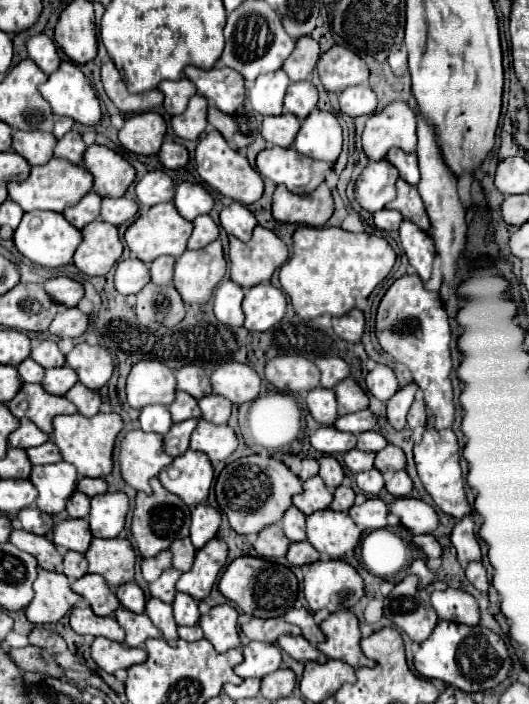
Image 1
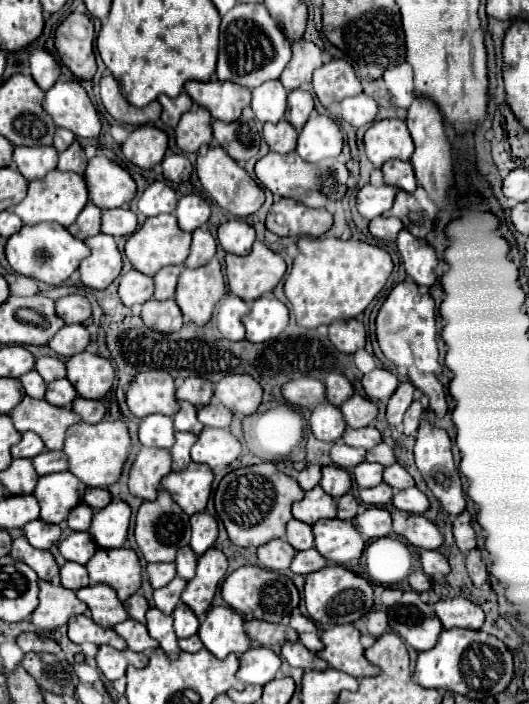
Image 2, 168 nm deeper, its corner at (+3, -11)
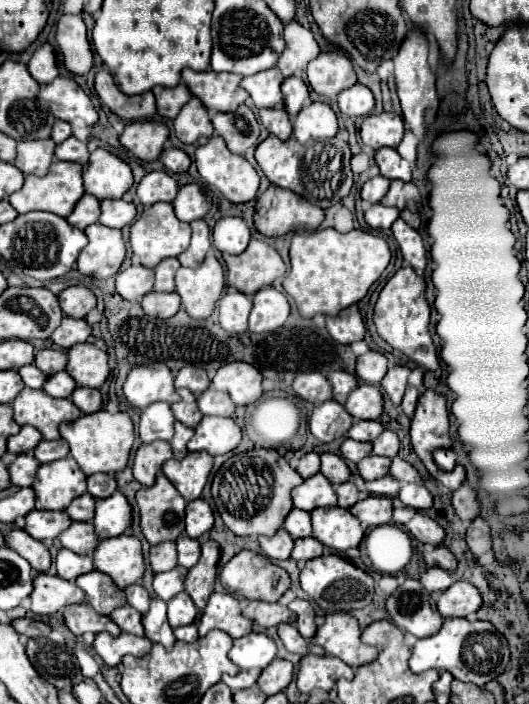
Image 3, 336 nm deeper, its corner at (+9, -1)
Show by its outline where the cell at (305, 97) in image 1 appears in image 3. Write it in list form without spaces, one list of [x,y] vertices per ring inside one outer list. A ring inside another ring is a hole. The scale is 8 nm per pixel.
[[[300,76],[286,78],[282,82],[282,94],[284,94],[286,112],[290,114],[290,120],[294,120],[298,116],[300,108],[304,106],[304,102],[308,100],[308,86]]]

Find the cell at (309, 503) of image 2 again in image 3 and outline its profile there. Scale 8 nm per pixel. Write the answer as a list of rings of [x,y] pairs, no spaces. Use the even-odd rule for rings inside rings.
[[[318,472],[292,490],[292,502],[294,508],[312,512],[318,506],[334,506],[336,492],[332,490],[332,484]]]

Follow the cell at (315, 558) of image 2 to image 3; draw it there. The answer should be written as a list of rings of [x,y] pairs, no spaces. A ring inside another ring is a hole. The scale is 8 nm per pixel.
[[[312,536],[296,540],[294,550],[292,550],[292,558],[298,560],[298,562],[306,562],[306,560],[318,558],[322,554],[324,554],[324,546],[316,538],[312,538]]]

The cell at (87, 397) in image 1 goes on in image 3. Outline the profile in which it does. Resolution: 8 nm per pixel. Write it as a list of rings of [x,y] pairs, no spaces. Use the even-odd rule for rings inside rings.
[[[76,388],[72,392],[72,402],[82,410],[82,414],[94,414],[102,406],[102,396],[98,390],[86,390],[86,388]]]

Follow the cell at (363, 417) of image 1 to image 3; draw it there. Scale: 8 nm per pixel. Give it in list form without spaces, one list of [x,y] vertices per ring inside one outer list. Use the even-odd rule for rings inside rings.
[[[354,420],[348,430],[348,438],[360,442],[372,442],[378,434],[382,434],[384,426],[378,420]]]

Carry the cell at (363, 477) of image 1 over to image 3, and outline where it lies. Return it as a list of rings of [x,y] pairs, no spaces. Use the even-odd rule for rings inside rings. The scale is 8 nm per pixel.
[[[386,474],[384,478],[366,482],[366,492],[370,492],[370,494],[380,494],[380,496],[396,496],[398,490],[400,490],[400,486],[402,486],[402,484],[400,484],[396,478],[392,478],[390,474]]]

